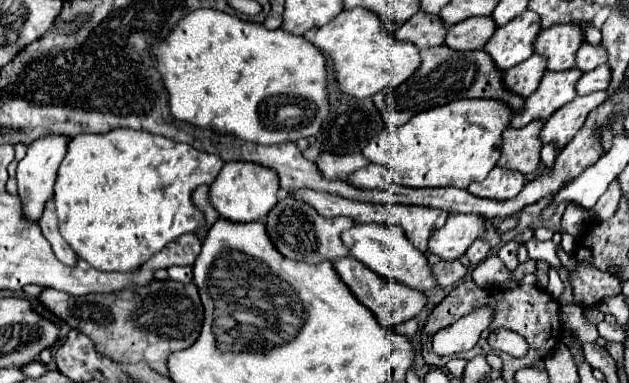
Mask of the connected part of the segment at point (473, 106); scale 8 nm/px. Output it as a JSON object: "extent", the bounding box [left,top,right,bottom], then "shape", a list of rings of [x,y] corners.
{"extent":[362,99,514,189],"shape":[[[460,99],[450,101],[448,105],[440,105],[428,111],[418,113],[402,127],[386,127],[378,135],[374,135],[368,145],[362,149],[362,155],[372,161],[384,165],[392,173],[392,181],[406,187],[444,187],[452,185],[458,189],[468,189],[470,183],[482,181],[498,163],[502,153],[502,131],[512,121],[514,111],[498,99]]]}

